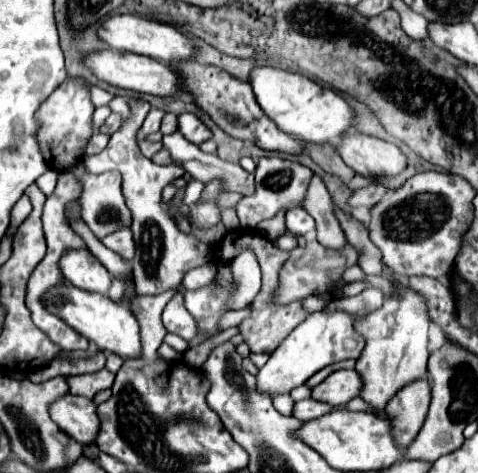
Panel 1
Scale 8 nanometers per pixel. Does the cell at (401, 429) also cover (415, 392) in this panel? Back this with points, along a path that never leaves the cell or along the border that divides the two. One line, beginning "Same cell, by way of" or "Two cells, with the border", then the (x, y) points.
Same cell, by way of (409, 411)

